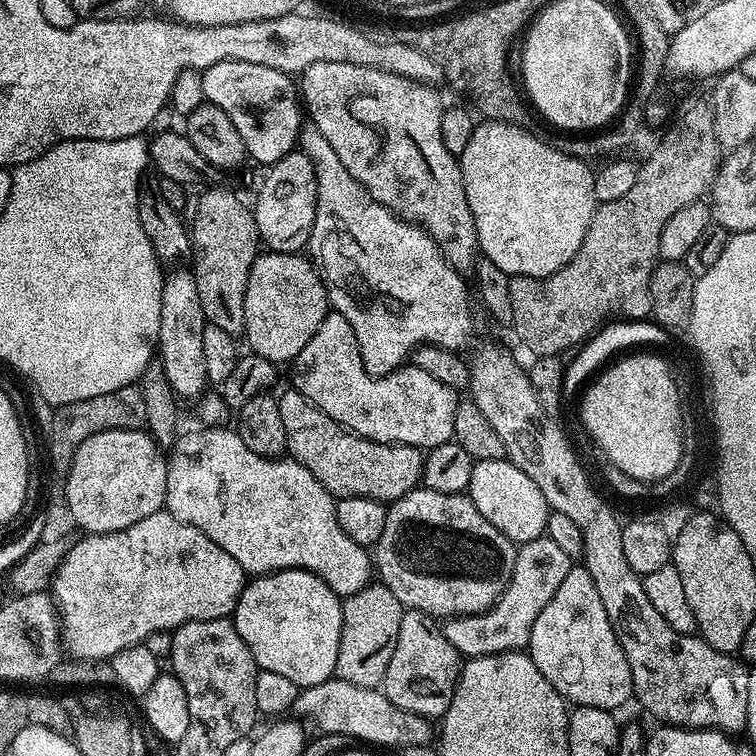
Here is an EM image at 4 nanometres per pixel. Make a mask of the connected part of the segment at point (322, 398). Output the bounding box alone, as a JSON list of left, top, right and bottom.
[292,310,458,450]

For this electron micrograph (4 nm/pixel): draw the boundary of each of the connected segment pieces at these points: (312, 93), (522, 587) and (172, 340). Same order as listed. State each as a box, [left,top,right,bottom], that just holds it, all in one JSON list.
[[298,62,478,270],[442,534,574,658],[158,272,209,401]]

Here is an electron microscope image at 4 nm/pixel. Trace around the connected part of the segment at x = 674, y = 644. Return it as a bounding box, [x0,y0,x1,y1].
[548,472,749,734]

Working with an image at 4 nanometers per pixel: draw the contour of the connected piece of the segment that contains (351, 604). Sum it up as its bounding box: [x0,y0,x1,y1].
[335,582,404,689]

